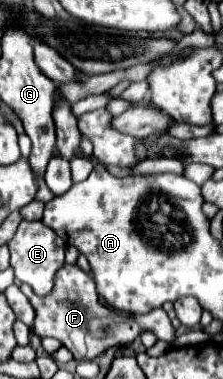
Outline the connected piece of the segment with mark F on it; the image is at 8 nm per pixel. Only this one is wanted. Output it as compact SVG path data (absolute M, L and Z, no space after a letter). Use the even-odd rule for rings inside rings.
M65 264L61 270L57 270L53 280L53 290L45 296L37 296L27 284L21 284L19 288L29 298L35 310L35 334L39 338L53 336L61 340L61 344L71 350L77 362L93 360L97 354L101 354L107 348L127 346L143 330L155 332L155 336L167 344L175 342L175 328L171 326L171 320L163 308L155 308L149 314L141 314L141 316L131 316L131 314L121 314L117 310L111 310L99 302L93 278L85 274L79 266Z

